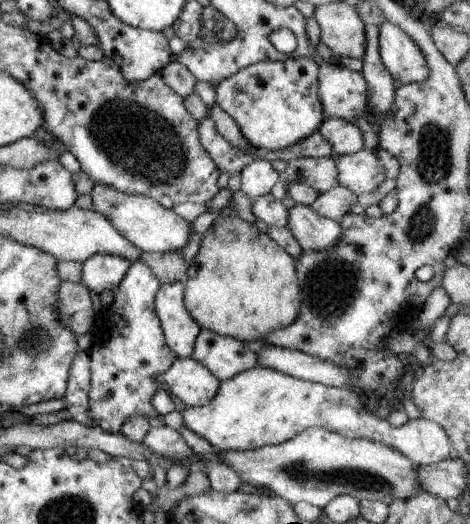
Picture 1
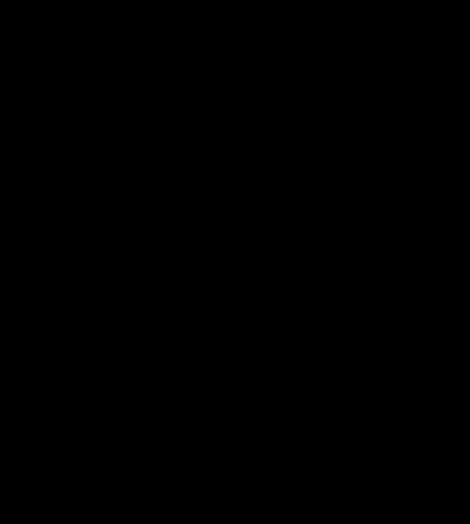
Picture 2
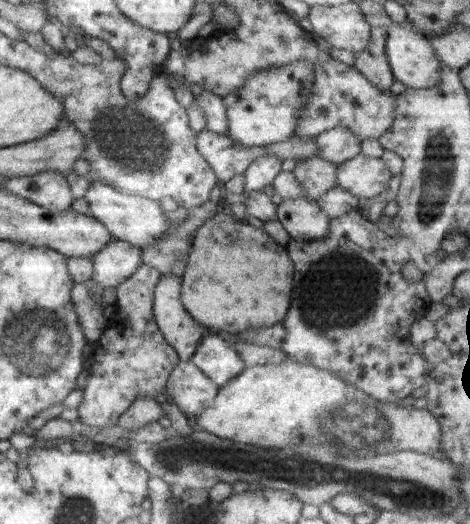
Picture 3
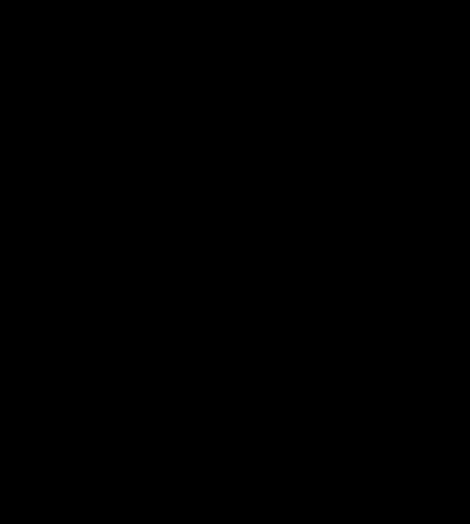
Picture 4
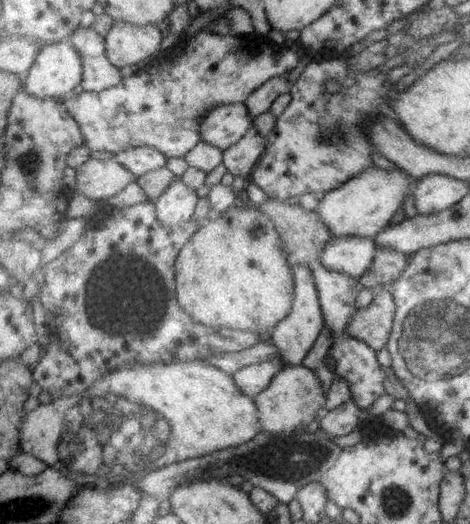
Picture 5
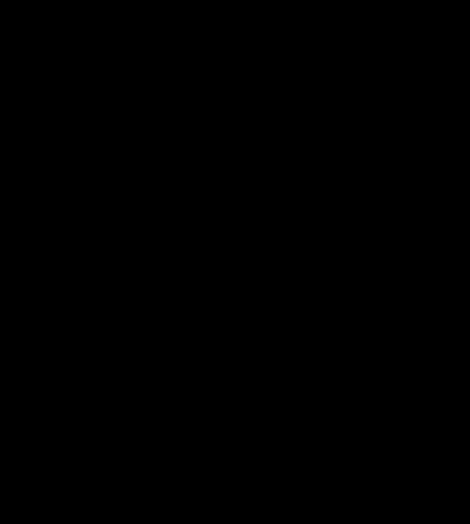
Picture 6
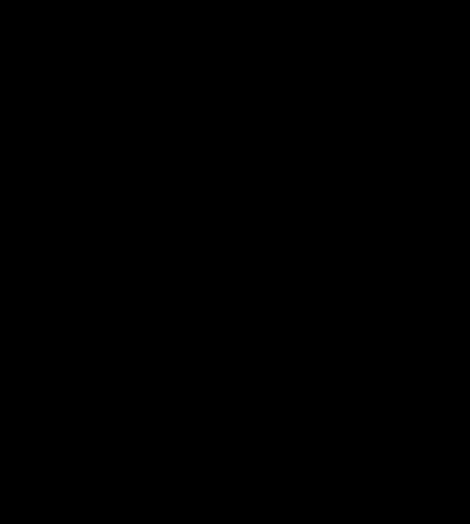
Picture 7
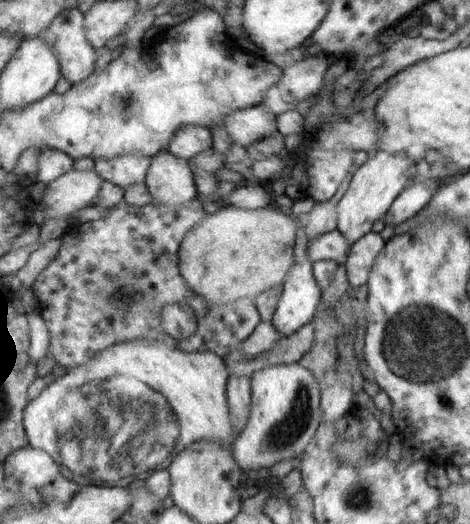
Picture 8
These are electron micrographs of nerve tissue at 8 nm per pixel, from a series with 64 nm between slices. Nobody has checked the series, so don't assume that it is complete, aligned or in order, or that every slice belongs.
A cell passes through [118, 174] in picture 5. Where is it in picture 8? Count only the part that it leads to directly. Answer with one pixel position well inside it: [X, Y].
[66, 195]

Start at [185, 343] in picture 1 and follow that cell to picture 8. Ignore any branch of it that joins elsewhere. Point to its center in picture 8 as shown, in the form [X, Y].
[301, 297]

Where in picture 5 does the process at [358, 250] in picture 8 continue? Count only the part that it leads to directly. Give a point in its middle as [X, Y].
[387, 264]

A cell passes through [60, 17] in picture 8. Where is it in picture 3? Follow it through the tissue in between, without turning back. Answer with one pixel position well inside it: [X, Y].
[372, 63]

